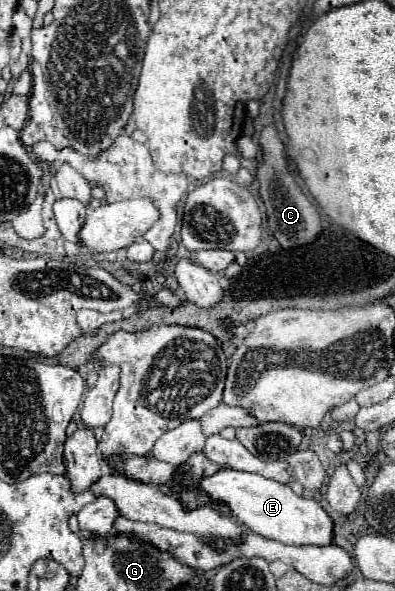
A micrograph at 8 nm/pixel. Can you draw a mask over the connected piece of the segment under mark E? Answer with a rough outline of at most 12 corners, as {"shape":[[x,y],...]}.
{"shape":[[220,469],[200,487],[250,531],[330,545],[316,499],[258,473]]}

